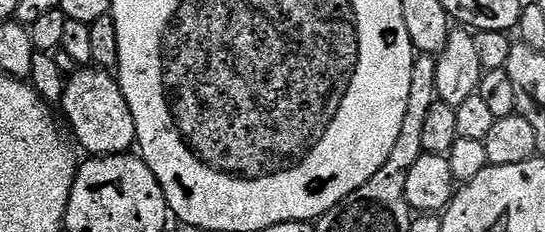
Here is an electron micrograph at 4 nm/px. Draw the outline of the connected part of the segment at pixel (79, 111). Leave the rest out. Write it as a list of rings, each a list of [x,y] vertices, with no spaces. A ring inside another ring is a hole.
[[[83,66],[64,83],[63,112],[71,123],[71,132],[81,147],[92,157],[130,153],[136,147],[135,123],[125,102],[118,79],[110,71],[94,66]]]

